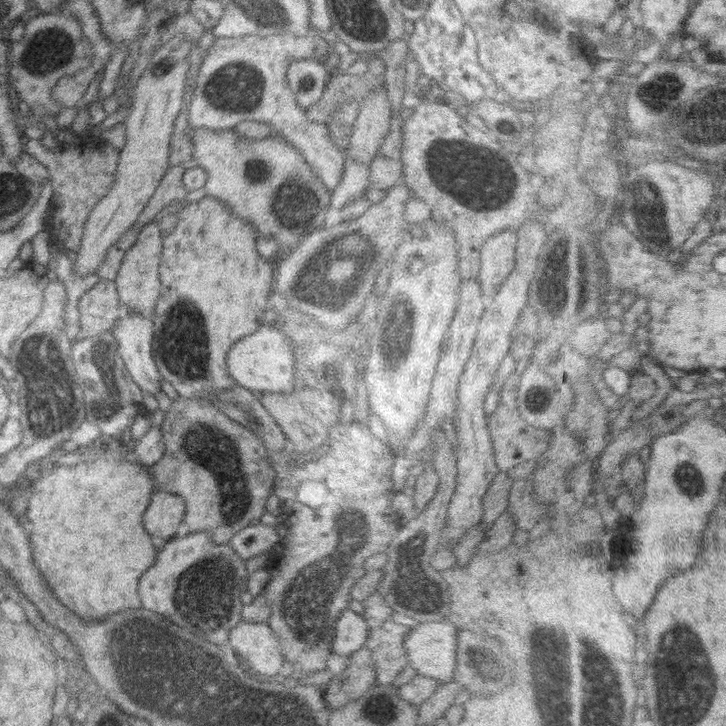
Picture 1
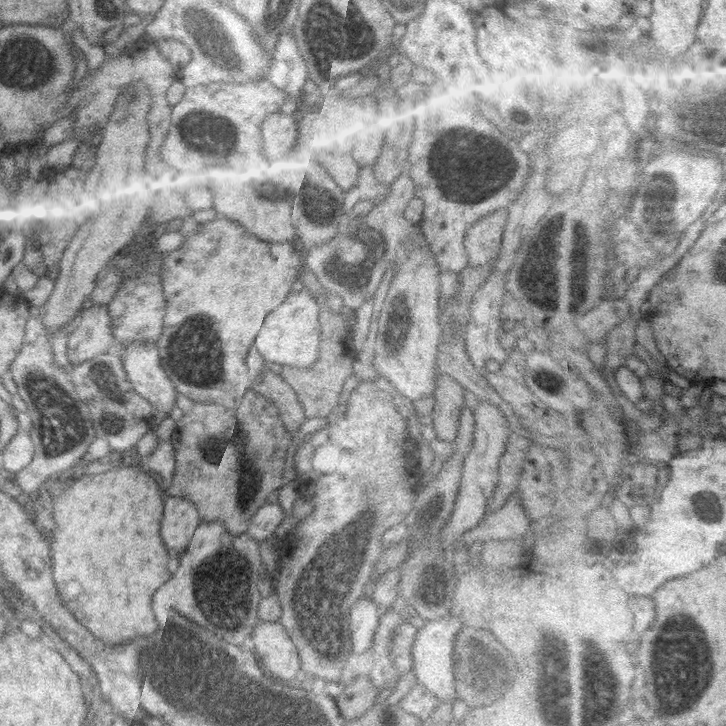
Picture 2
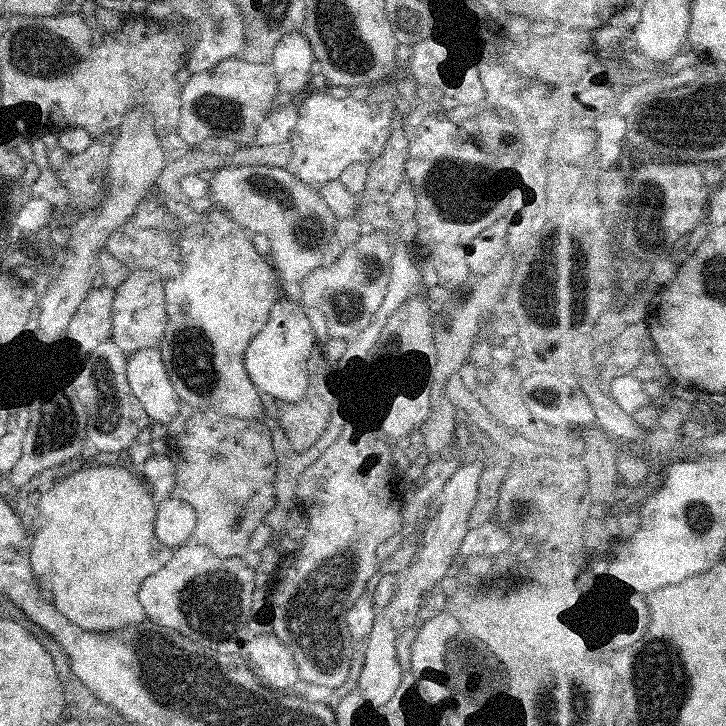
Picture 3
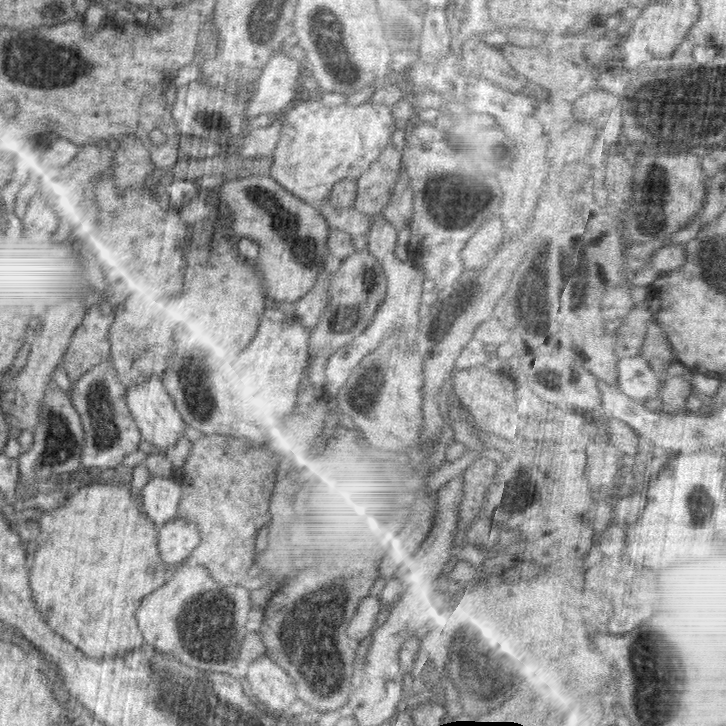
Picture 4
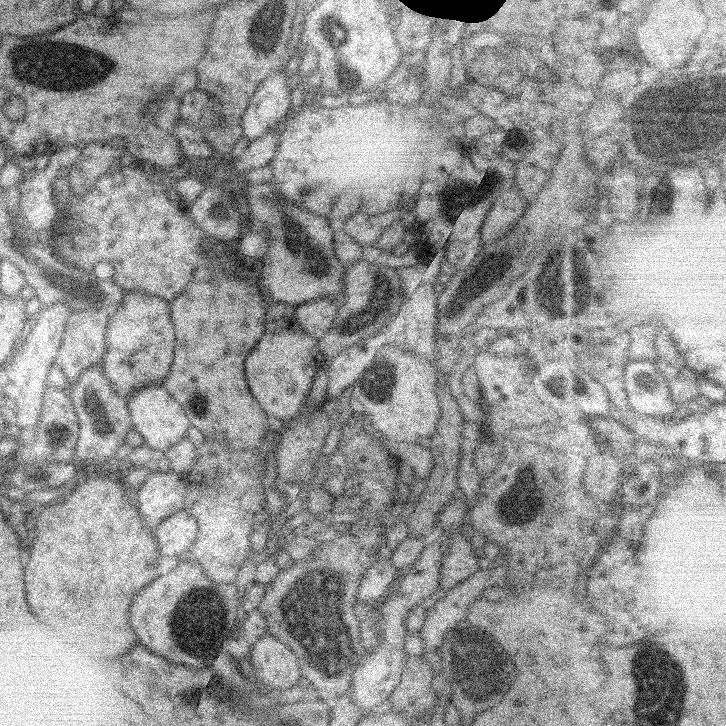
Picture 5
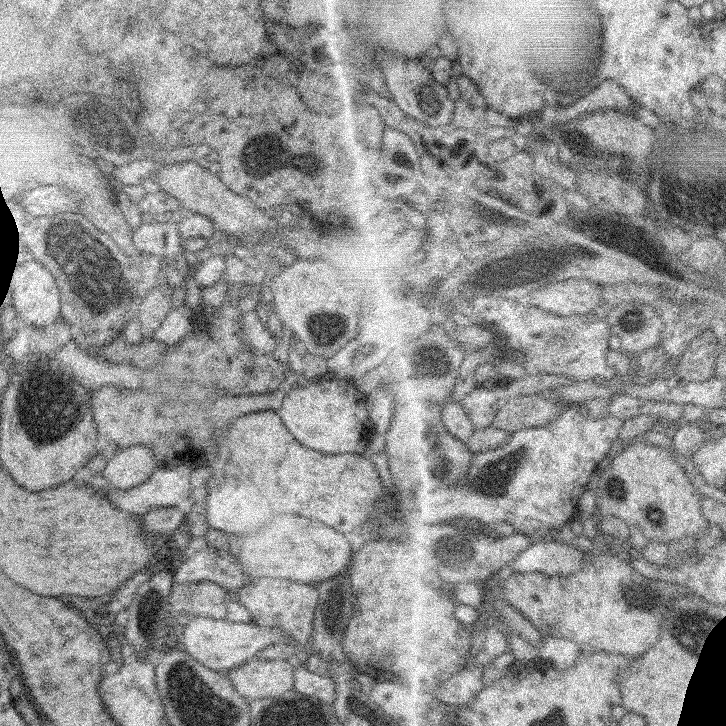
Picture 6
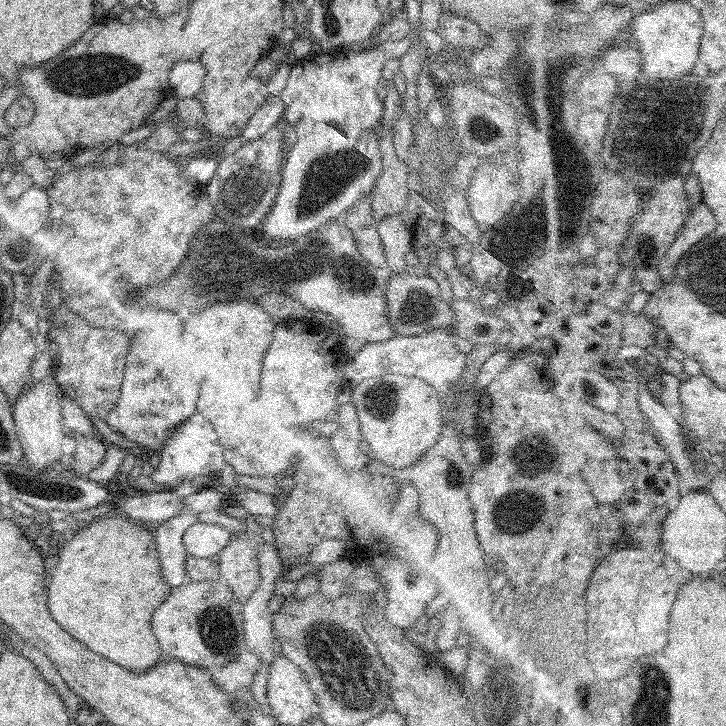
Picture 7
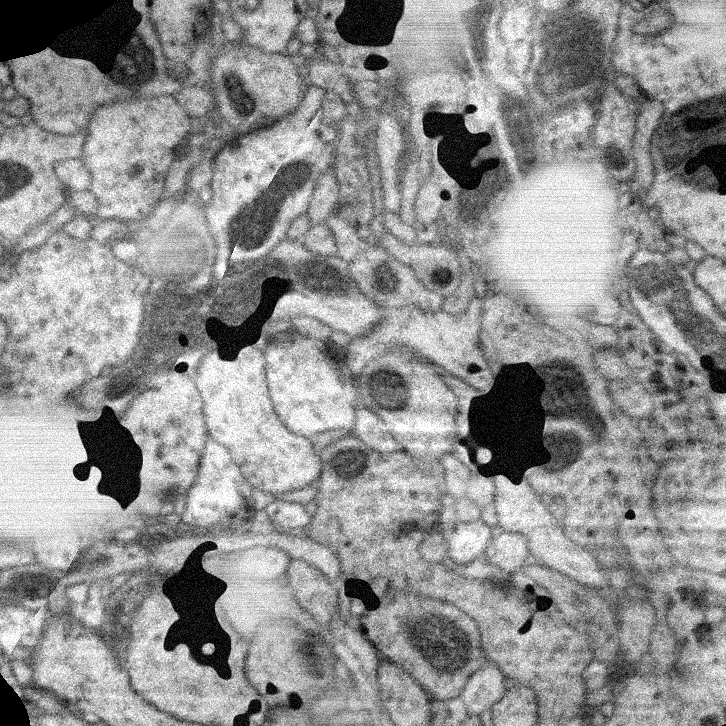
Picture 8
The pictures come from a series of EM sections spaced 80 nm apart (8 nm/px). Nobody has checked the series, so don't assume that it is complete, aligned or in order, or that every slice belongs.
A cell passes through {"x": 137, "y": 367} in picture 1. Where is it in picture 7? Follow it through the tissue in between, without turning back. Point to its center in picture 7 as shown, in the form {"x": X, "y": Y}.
{"x": 194, "y": 452}

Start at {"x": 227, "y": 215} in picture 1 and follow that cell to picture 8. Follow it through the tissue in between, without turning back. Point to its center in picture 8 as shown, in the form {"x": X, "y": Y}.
{"x": 240, "y": 411}

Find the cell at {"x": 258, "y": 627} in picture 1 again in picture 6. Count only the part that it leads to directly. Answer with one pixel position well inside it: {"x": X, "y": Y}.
{"x": 34, "y": 290}

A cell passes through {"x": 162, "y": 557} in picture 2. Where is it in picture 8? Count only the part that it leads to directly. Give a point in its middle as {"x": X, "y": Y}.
{"x": 185, "y": 658}

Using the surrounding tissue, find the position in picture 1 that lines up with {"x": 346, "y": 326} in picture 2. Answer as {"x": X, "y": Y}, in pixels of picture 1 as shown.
{"x": 330, "y": 361}

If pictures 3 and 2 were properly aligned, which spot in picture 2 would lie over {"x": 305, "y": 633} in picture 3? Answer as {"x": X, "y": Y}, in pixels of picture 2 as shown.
{"x": 306, "y": 625}

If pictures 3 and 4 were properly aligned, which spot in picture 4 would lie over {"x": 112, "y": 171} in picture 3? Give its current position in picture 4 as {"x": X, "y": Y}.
{"x": 102, "y": 179}

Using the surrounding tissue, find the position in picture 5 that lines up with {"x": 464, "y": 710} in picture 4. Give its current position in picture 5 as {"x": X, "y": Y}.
{"x": 459, "y": 709}

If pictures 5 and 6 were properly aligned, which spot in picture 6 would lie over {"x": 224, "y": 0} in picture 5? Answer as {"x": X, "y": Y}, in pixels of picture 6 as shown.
{"x": 663, "y": 650}

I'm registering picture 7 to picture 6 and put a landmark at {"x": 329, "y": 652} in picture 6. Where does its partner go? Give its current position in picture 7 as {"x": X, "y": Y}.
{"x": 60, "y": 296}

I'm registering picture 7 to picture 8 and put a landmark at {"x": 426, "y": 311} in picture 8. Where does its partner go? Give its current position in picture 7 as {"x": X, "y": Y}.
{"x": 448, "y": 351}

